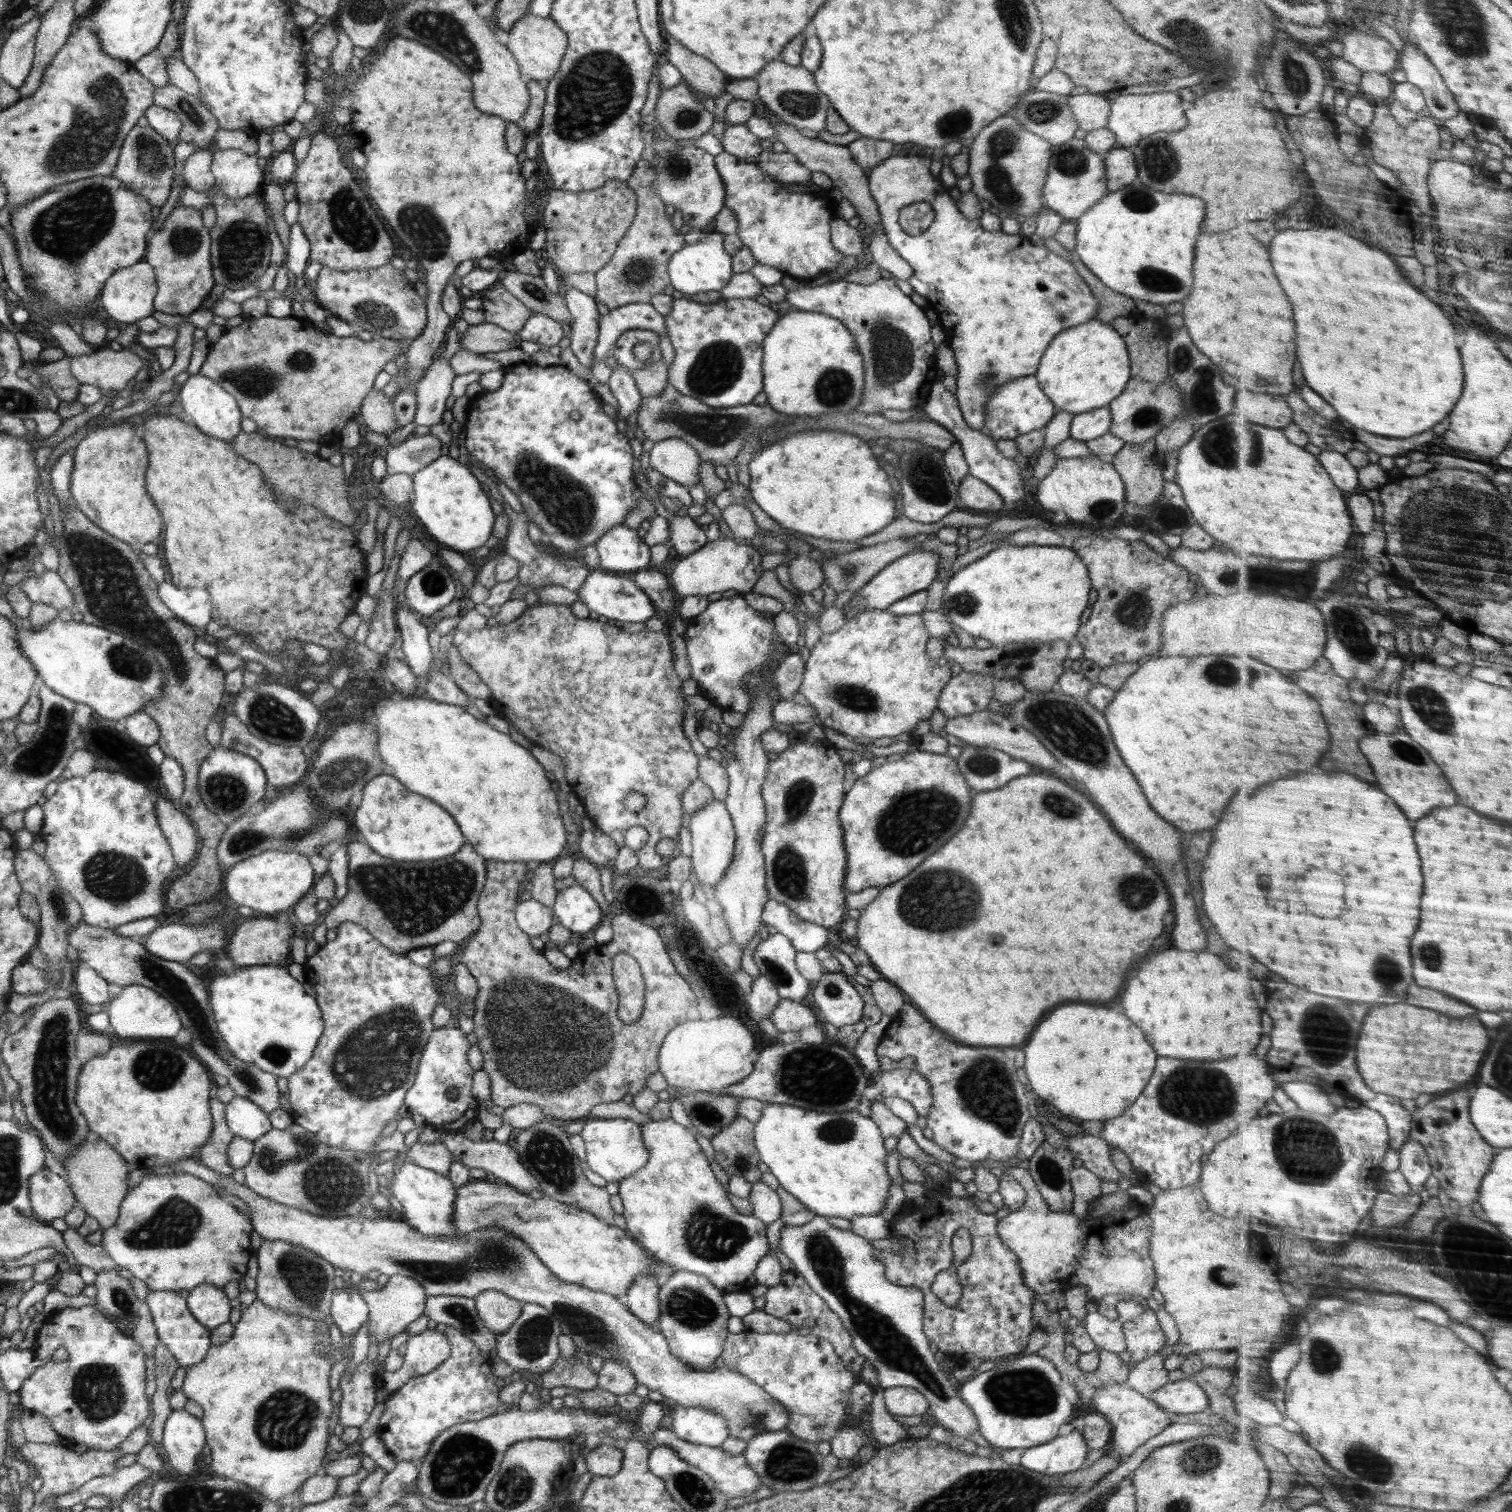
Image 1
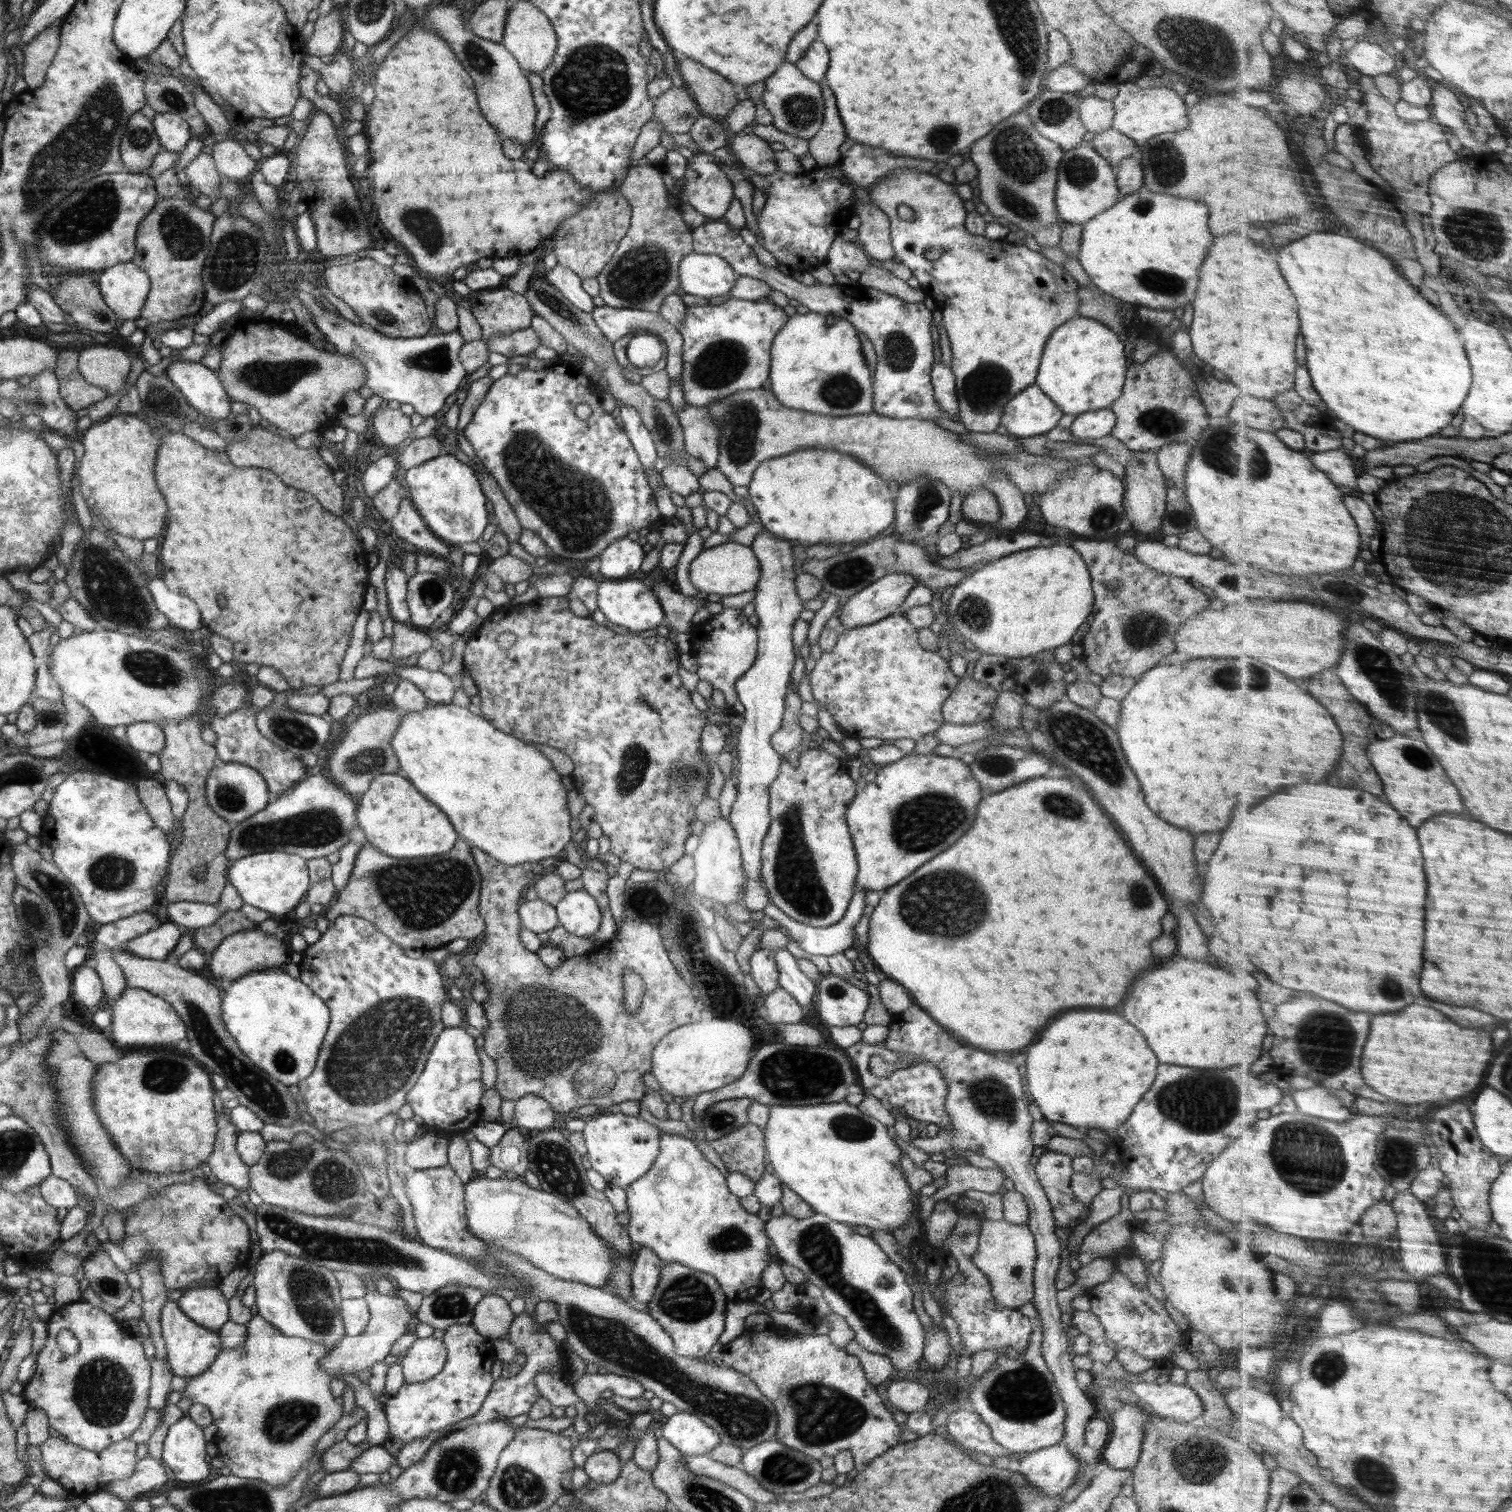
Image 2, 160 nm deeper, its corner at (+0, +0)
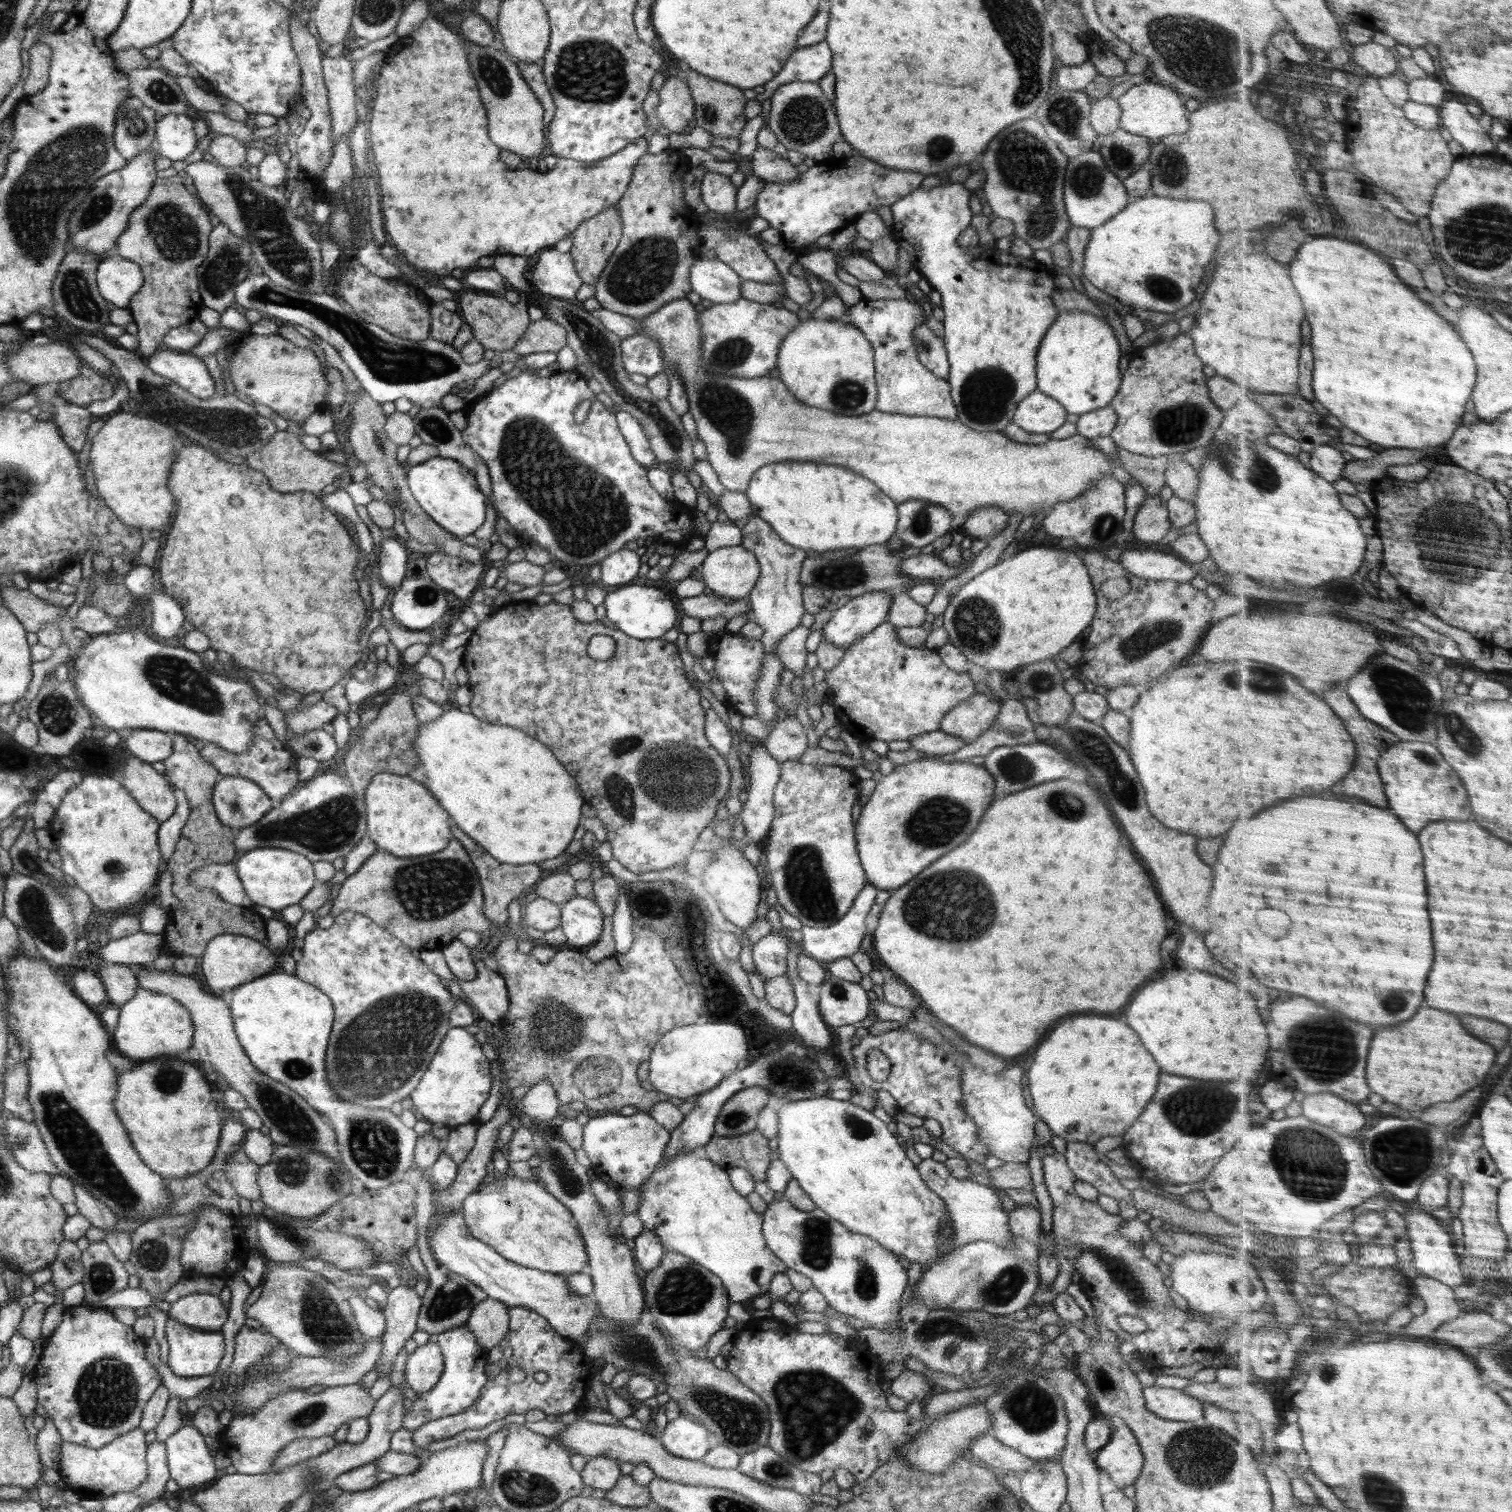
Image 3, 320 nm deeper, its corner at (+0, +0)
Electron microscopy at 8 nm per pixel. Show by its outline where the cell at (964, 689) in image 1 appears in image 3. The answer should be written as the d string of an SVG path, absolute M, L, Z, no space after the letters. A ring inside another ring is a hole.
M975 692L942 718L939 729L961 738L965 744L971 743L991 727L999 710L1000 702L996 697Z

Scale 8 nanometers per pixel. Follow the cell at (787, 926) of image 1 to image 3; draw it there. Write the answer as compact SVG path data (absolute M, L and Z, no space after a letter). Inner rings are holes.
M867 882L860 890L859 895L856 896L846 915L832 926L812 927L803 925L800 932L802 932L804 938L802 938L798 950L823 964L838 958L852 957L854 953L859 952L862 940L866 935L866 918L874 904L878 890L879 888Z

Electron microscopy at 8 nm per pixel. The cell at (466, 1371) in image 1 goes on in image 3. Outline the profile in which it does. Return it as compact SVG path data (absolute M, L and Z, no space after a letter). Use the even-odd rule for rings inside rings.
M467 1325L454 1327L438 1335L437 1345L443 1354L441 1377L432 1390L416 1394L413 1407L410 1411L404 1412L402 1428L414 1432L428 1422L466 1412L468 1408L472 1407L474 1401L478 1400L480 1391L488 1382L484 1368L488 1362L489 1351L475 1340L476 1337L470 1332Z

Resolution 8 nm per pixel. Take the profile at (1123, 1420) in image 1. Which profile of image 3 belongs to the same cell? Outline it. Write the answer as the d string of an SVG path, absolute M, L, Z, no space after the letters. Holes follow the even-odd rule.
M1126 1424L1112 1429L1110 1441L1096 1452L1094 1458L1099 1471L1108 1473L1121 1490L1135 1483L1144 1463L1140 1445Z

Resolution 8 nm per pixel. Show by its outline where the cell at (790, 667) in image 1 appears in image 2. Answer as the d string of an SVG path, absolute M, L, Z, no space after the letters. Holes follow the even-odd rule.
M789 684L781 727L771 736L772 746L781 756L792 752L794 748L802 744L804 732L798 715L801 714L800 705L803 701L800 699L797 689L798 687Z

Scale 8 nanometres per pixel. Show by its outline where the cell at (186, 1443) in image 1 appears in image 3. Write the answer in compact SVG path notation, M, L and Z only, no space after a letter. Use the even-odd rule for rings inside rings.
M182 1426L164 1442L169 1474L179 1488L201 1486L216 1478L214 1454L194 1426Z

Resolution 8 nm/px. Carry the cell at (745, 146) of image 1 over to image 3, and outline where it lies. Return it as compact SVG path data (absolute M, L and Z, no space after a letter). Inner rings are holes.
M760 145L749 158L753 174L767 182L790 182L799 177L796 167L788 159Z

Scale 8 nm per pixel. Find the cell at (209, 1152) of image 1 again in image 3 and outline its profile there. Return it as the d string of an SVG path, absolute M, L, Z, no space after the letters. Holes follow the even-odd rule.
M239 1148L231 1156L227 1156L227 1167L212 1172L212 1179L220 1182L230 1182L236 1190L236 1194L248 1200L261 1199L261 1192L257 1183L259 1177L259 1165L252 1162L246 1153Z

